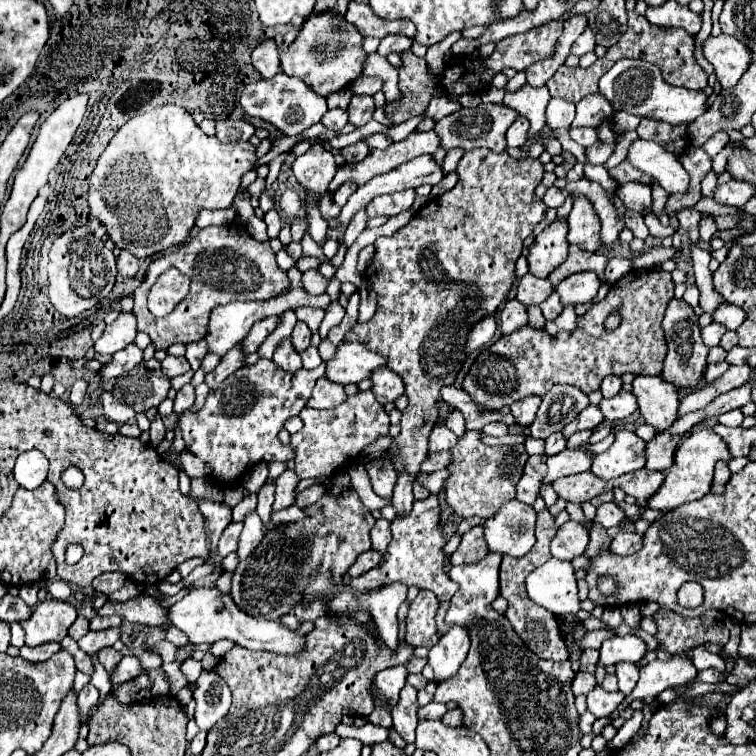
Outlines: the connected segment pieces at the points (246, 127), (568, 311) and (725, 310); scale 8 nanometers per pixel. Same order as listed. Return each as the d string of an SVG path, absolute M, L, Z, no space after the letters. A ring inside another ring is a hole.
M220 120L216 124L216 138L220 142L248 142L254 134L254 126L244 120Z
M564 307L560 316L554 321L547 321L545 329L546 331L554 336L560 331L567 331L570 334L574 332L577 326L577 315L574 307Z
M722 304L712 316L714 316L714 322L724 324L728 330L736 330L746 318L744 310L740 306L734 306L734 304Z

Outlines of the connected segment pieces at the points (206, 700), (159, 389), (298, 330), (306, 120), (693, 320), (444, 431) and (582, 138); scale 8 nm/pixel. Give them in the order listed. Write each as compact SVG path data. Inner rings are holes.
M204 672L196 684L198 688L194 690L194 720L200 730L208 732L220 718L224 718L224 714L228 714L232 694L218 672Z
M144 364L116 378L114 396L130 404L136 412L158 406L170 390L170 380L160 370L150 370Z
M296 322L294 332L292 332L292 348L294 348L296 352L302 352L302 350L306 350L306 348L310 346L308 334L312 334L310 328L308 328L304 322Z
M279 72L272 80L260 80L248 84L240 94L240 106L246 116L262 118L276 126L284 136L296 136L312 124L320 122L320 118L328 110L326 98L312 92L306 83L296 77L290 77Z
M674 298L666 308L662 328L666 332L666 342L668 342L668 356L664 360L662 378L666 382L674 384L678 388L678 392L690 392L702 380L704 370L706 370L706 356L708 356L708 346L702 342L702 336L700 336L698 316L684 300Z
M436 426L430 434L430 452L440 452L440 450L452 450L456 446L458 436L446 428L446 426Z
M572 128L570 134L582 146L592 146L598 142L598 130L596 128Z

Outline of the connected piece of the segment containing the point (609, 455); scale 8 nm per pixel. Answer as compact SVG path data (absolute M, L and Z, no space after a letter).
M618 430L614 444L606 452L594 456L592 472L598 478L612 480L622 474L640 470L646 460L644 446L646 446L646 442L642 442L634 432Z

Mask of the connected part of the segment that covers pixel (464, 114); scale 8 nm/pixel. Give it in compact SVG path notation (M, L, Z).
M480 104L476 108L460 108L446 118L442 118L434 132L440 138L440 148L452 150L452 148L462 148L464 152L474 150L474 148L488 148L492 152L502 152L506 148L504 134L508 126L518 118L520 114L508 106L498 106L498 104Z

